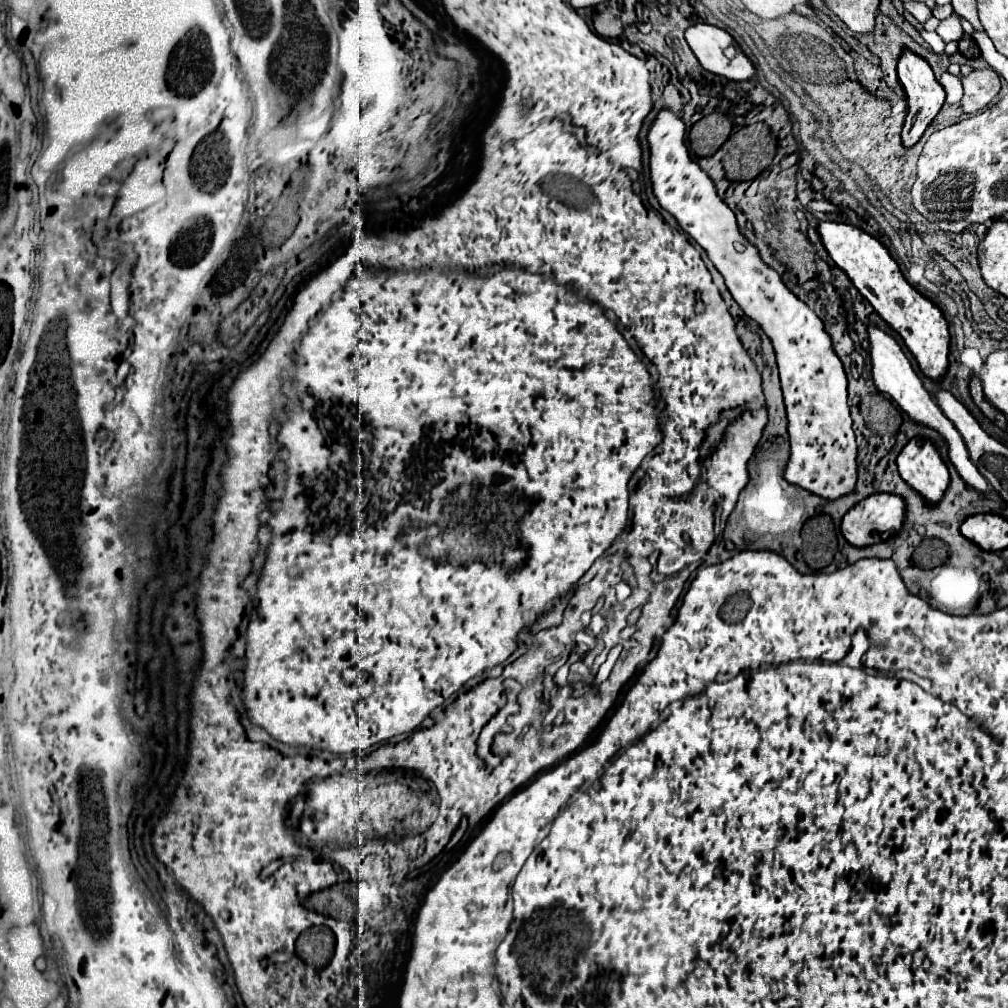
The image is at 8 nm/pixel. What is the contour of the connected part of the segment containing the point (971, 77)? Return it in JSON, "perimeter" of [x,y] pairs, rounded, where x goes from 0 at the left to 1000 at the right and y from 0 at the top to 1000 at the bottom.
{"perimeter":[[[983,66],[967,68],[959,76],[955,76],[957,94],[953,98],[953,106],[957,112],[965,114],[983,104],[983,100],[993,90],[993,76]]]}

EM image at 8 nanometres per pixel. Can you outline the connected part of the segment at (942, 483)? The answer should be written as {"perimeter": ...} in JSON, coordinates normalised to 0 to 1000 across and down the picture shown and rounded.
{"perimeter":[[[904,436],[892,449],[890,461],[892,471],[912,487],[920,499],[930,499],[936,493],[941,481],[941,465],[926,438]]]}

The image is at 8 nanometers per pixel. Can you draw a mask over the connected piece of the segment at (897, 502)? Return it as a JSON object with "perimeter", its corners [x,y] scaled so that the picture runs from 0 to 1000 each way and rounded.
{"perimeter":[[[866,489],[840,507],[834,519],[836,533],[848,543],[860,543],[874,537],[874,529],[894,525],[900,513],[896,493],[886,489]]]}

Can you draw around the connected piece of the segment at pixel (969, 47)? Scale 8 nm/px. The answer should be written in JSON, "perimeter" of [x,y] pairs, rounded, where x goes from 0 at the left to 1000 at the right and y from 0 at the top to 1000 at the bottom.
{"perimeter":[[[955,35],[955,37],[951,39],[951,53],[957,55],[959,59],[971,57],[971,47],[969,47],[969,43],[965,41],[963,35]]]}

